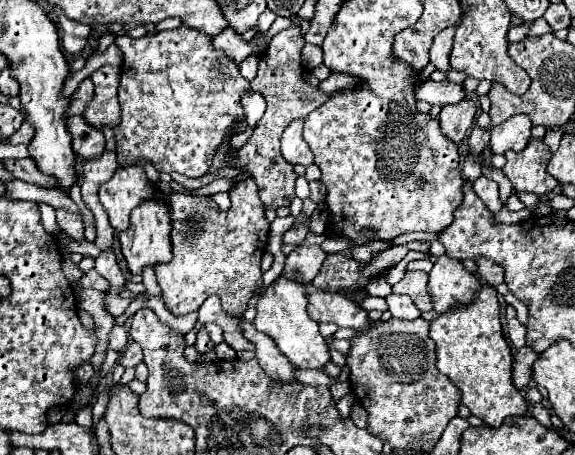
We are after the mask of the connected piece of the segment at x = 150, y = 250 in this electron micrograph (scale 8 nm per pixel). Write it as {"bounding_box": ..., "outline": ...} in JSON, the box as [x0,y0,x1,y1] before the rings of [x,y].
{"bounding_box":[118,202,172,274],"outline":[[[144,202],[132,212],[130,228],[118,234],[122,256],[132,274],[142,274],[144,266],[166,264],[172,260],[172,242],[170,242],[170,206],[166,202]]]}

